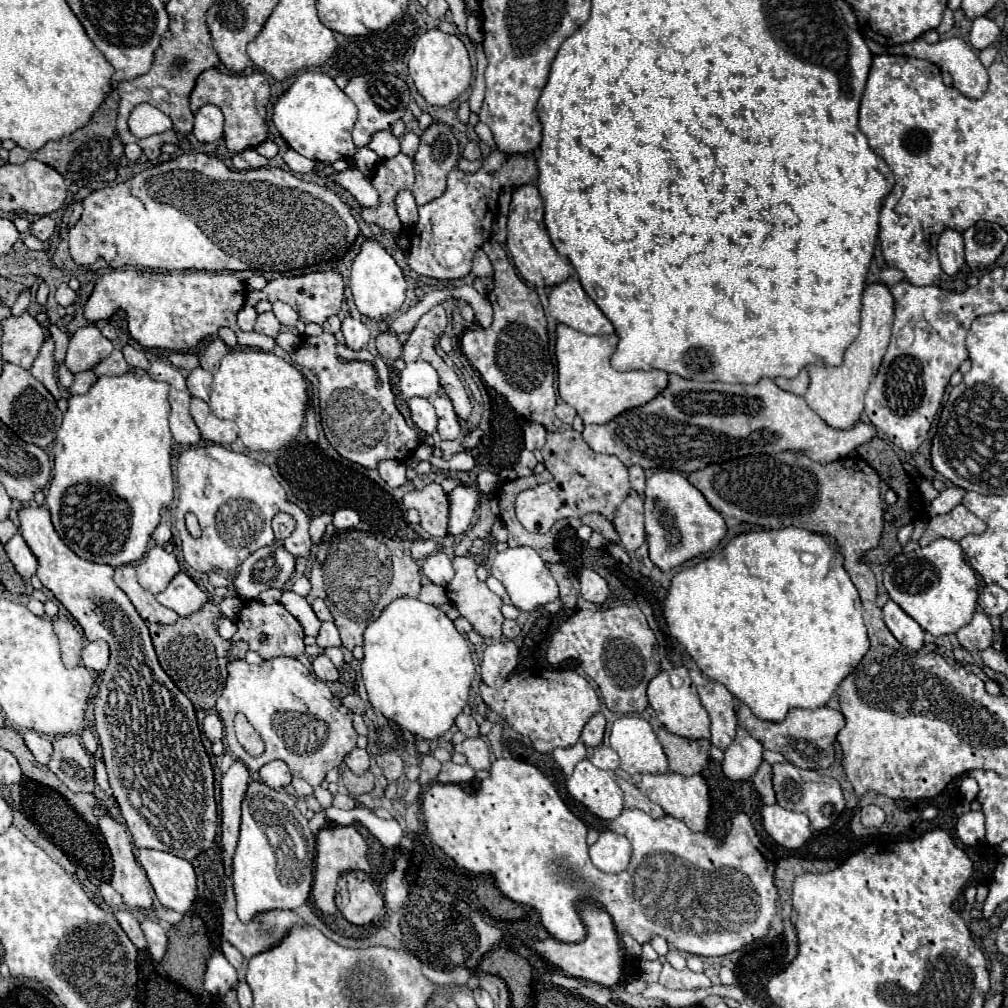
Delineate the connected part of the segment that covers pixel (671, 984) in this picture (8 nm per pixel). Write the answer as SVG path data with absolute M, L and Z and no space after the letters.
M664 963L660 973L660 985L668 989L700 989L708 987L708 977L704 973L692 973L690 969L676 971L672 965Z

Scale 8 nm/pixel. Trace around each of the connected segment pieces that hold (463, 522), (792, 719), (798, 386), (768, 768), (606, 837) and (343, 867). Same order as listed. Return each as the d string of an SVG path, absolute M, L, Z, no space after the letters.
M458 485L448 493L448 501L450 501L448 533L464 533L468 529L480 499L482 499L482 491L478 487Z
M740 703L738 707L740 707L738 725L744 727L754 739L758 739L764 749L782 753L790 763L794 763L796 767L802 767L802 769L820 769L820 767L826 769L834 763L836 735L846 725L844 715L840 711L830 709L830 707L820 707L814 711L792 709L782 723L770 723L770 721L758 719L750 711L750 707L746 707L744 703Z
M804 369L804 371L802 371L798 377L794 377L794 379L778 377L778 379L774 379L774 383L776 383L780 389L784 389L784 391L790 391L790 393L794 393L794 395L804 395L806 389L808 389L808 371Z
M762 763L760 769L756 771L754 779L752 779L756 791L760 793L762 797L762 803L764 805L774 805L776 803L776 797L774 797L774 789L772 789L772 765L768 763Z
M612 831L600 833L600 839L590 847L592 863L606 873L624 871L630 863L630 855L632 855L630 841L624 835Z
M330 825L324 827L316 837L316 871L314 871L314 885L312 885L312 899L314 905L322 913L336 913L334 895L336 895L336 883L338 877L346 871L363 871L370 873L371 867L367 858L368 845L364 837L356 831L356 827L348 825Z

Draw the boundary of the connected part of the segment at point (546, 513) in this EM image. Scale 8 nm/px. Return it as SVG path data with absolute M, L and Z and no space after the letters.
M574 429L548 433L542 455L546 469L552 473L552 481L542 487L526 489L516 497L516 517L524 529L532 533L548 533L556 521L582 519L586 513L600 513L608 521L614 519L618 505L630 491L628 469L618 457L592 451Z

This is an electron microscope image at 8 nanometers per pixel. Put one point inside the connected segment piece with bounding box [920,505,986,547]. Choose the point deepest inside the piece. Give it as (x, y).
(958, 523)

